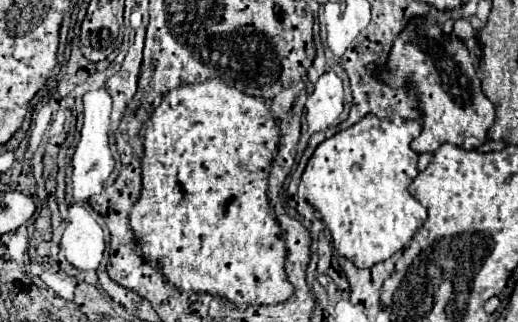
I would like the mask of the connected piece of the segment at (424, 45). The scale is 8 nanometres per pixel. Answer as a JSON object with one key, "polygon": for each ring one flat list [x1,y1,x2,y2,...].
{"polygon":[[415,18,405,30,399,34,397,42,393,44,393,50,389,54,389,68,391,72,387,76,381,76,389,86,409,86,417,92,419,106,423,110,423,132,419,138,411,142,411,148,417,154,429,152,433,154,441,144,453,144,463,150,477,150,487,142,489,128,495,120,495,108,481,92,481,80,477,78,473,60,465,48,465,44,457,36,447,36,443,30,429,18]]}

